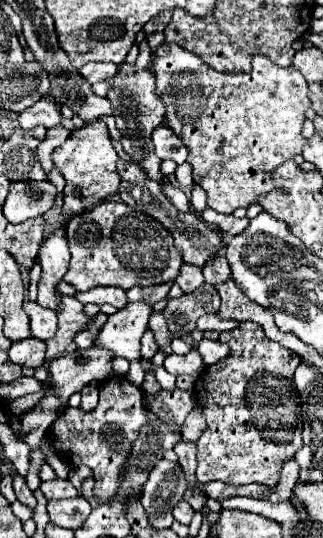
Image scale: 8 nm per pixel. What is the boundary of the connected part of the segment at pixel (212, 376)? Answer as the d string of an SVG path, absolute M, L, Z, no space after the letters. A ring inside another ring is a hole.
M247 321L241 323L237 329L229 333L221 333L219 341L227 343L231 349L231 355L215 365L209 365L203 369L195 383L195 399L205 403L205 419L207 429L203 431L201 439L197 441L197 469L196 479L206 484L212 481L221 481L229 485L241 485L241 483L258 483L273 488L279 481L281 467L285 459L291 459L301 441L301 409L293 401L293 373L301 365L301 357L287 347L281 347L279 343L273 343L267 339L263 329L259 325Z

